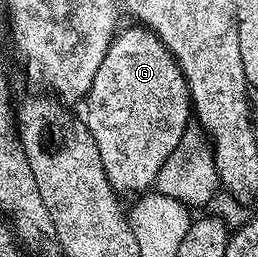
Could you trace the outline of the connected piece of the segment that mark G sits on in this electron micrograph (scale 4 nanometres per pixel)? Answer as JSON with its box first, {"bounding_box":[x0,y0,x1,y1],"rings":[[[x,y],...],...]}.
{"bounding_box":[83,28,191,195],"rings":[[[122,28],[114,36],[107,55],[103,55],[103,63],[99,63],[99,71],[95,71],[95,83],[91,83],[89,94],[83,98],[85,126],[91,131],[91,139],[95,139],[95,147],[99,147],[103,171],[119,195],[141,195],[156,186],[163,163],[167,163],[169,156],[186,140],[189,117],[191,121],[189,88],[179,63],[150,29],[136,28]]]}

